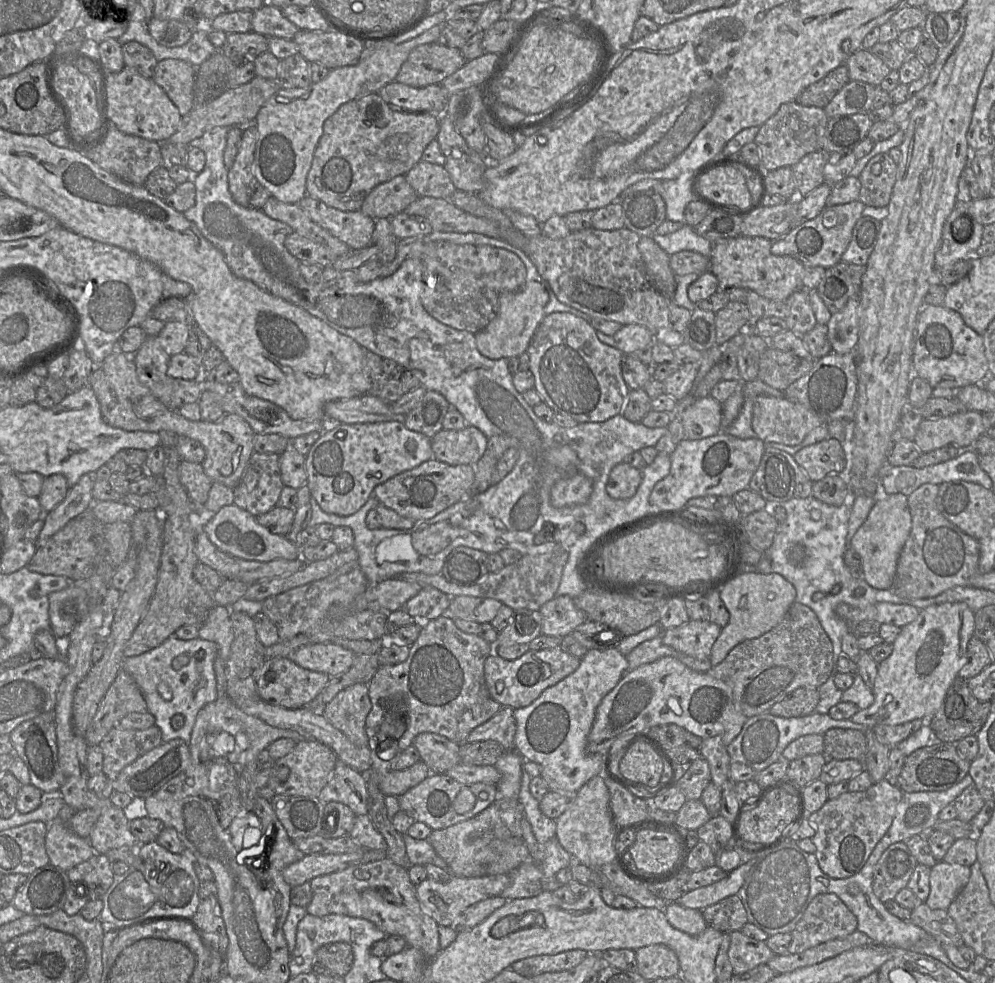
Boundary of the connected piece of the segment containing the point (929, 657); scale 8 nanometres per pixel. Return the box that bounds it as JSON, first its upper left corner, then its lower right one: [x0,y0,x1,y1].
[849,602,974,728]

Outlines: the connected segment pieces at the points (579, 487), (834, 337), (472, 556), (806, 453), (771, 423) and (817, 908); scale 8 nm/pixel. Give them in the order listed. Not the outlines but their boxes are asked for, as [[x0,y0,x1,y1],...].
[[550,474,591,508],[826,298,859,354],[442,546,489,586],[794,438,847,482],[752,395,826,446],[788,894,857,953]]

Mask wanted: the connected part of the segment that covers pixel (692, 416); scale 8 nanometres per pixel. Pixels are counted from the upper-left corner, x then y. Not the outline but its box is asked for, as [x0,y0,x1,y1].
[684,395,723,440]

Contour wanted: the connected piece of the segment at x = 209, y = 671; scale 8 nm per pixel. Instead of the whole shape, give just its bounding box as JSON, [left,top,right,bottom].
[122,634,218,743]

